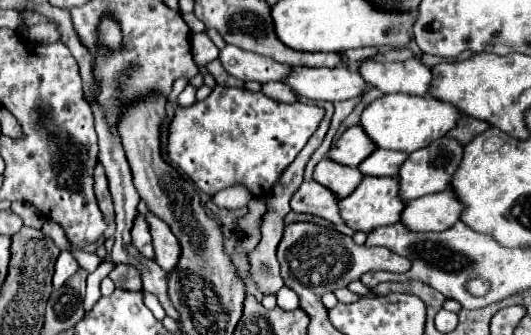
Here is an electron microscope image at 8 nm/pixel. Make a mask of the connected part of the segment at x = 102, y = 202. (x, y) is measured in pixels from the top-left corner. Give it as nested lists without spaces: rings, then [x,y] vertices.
[[[97,165],[97,167],[95,167],[95,185],[93,185],[93,189],[95,189],[97,205],[99,205],[101,213],[103,213],[103,217],[105,217],[105,219],[107,219],[107,217],[113,217],[113,215],[115,215],[115,213],[113,213],[113,201],[111,201],[109,189],[107,189],[107,177],[105,177],[105,173],[103,173],[103,165]]]

